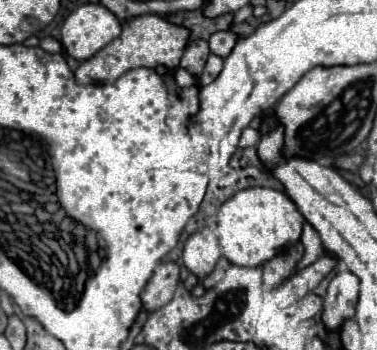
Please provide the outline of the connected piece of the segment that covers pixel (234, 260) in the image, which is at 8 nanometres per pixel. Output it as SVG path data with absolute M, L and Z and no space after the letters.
M247 188L229 198L217 216L217 236L221 254L235 266L261 266L273 254L279 254L283 246L299 242L305 218L297 210L295 202L273 188Z

